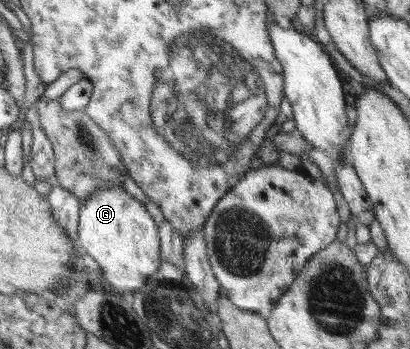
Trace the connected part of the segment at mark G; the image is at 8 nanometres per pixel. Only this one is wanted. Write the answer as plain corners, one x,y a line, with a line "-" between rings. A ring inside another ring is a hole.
122,185
101,187
81,207
77,227
81,251
88,253
100,266
103,279
108,281
113,291
121,296
128,296
132,291
144,288
153,273
161,264
159,227
148,210
136,198
128,194

